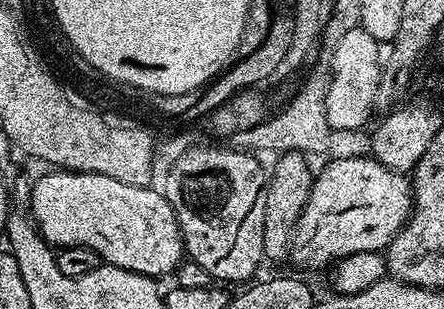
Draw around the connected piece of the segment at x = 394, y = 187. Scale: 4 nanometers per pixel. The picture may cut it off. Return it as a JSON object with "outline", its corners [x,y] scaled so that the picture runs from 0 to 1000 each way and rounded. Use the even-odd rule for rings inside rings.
{"outline":[[[836,505],[822,511],[757,511],[750,524],[732,531],[703,579],[698,634],[689,647],[689,673],[680,673],[680,699],[671,699],[671,725],[658,754],[658,803],[653,812],[653,848],[667,861],[687,861],[694,874],[721,874],[727,861],[745,864],[750,851],[768,835],[779,835],[793,819],[811,816],[865,816],[876,790],[887,777],[887,764],[919,718],[919,702],[928,696],[928,595],[908,563],[890,563],[878,544],[869,544],[858,524]]]}

